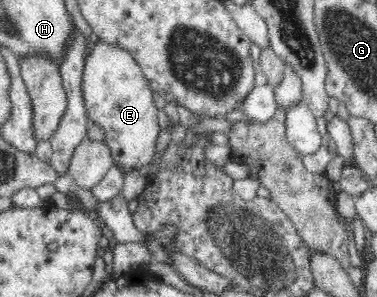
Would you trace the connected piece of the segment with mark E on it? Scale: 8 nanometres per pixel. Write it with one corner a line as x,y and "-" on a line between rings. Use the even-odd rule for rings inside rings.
99,39
85,58
82,92
90,123
103,128
104,143
108,145
114,165
126,173
148,166
155,153
156,138
160,132
152,94
155,87
142,74
134,57
120,45

